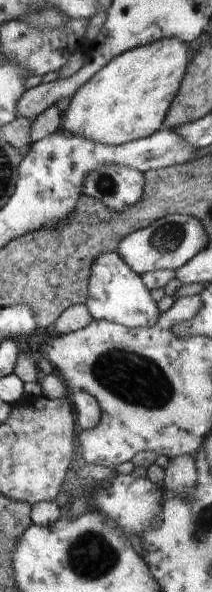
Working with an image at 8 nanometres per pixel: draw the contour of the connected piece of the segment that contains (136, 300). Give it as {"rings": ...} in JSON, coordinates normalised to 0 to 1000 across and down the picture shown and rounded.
{"rings":[[[481,427],[443,438],[401,519],[434,541],[509,542],[608,556],[745,549],[745,539],[764,532],[660,466],[627,461],[547,427]]]}

